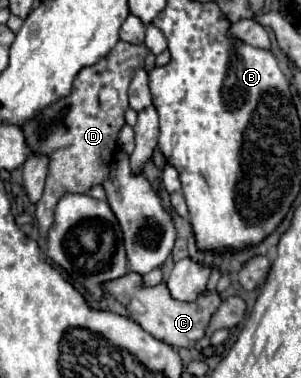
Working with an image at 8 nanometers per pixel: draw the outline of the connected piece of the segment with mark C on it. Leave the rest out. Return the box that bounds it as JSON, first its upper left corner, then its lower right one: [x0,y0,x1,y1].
[106,273,222,349]

